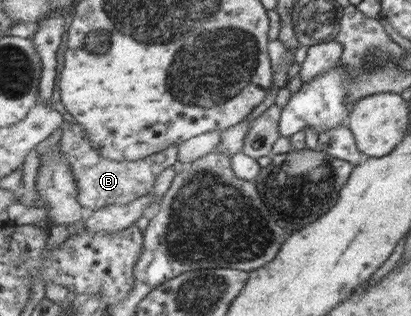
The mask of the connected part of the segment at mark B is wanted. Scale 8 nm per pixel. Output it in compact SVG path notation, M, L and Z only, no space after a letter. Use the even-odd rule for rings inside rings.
M64 121L62 138L59 140L63 156L67 154L67 162L73 170L77 188L79 188L79 204L93 212L102 207L119 204L129 205L149 194L155 188L157 176L165 167L176 167L177 148L170 146L159 153L137 161L115 161L105 158L95 150L87 129L78 122Z

